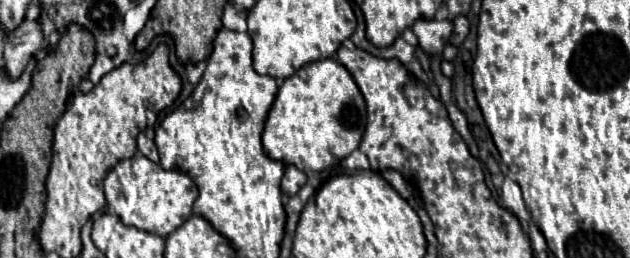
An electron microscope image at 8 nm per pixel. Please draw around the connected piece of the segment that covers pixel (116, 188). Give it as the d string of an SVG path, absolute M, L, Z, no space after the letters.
M135 154L133 158L115 164L113 170L107 174L105 196L107 204L115 210L123 224L165 238L191 216L191 206L197 198L197 188L185 172L163 170L159 164L151 162L143 154Z

